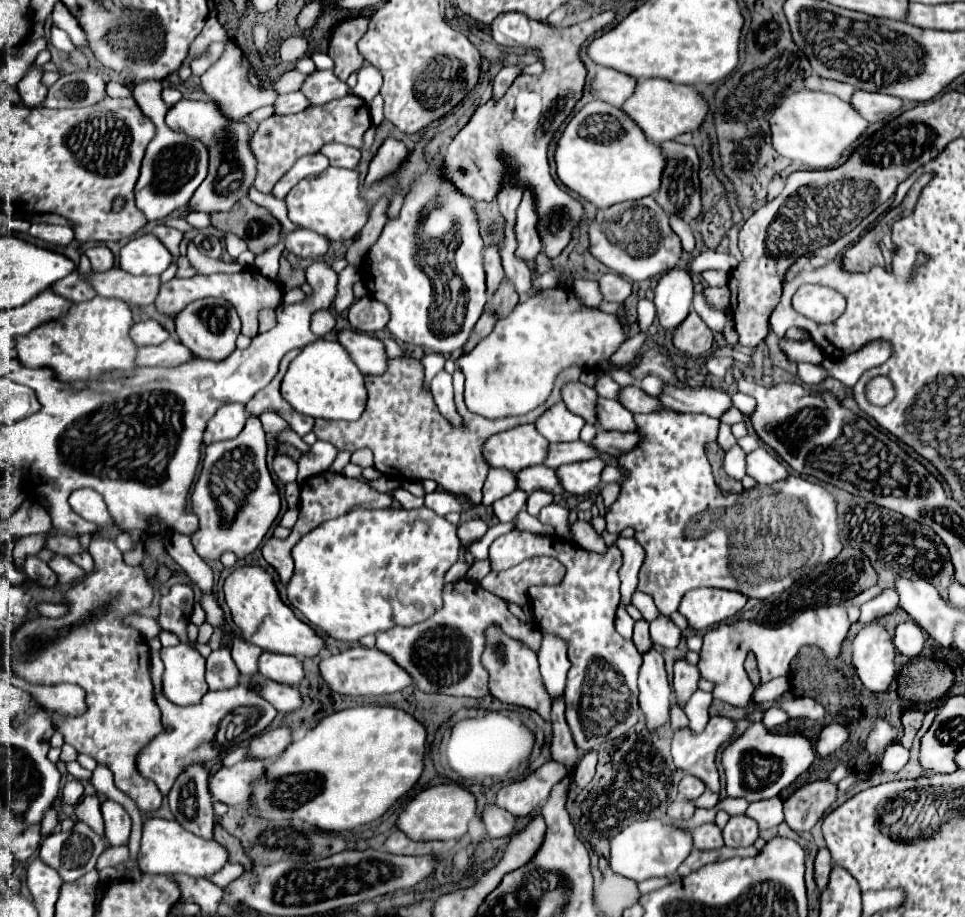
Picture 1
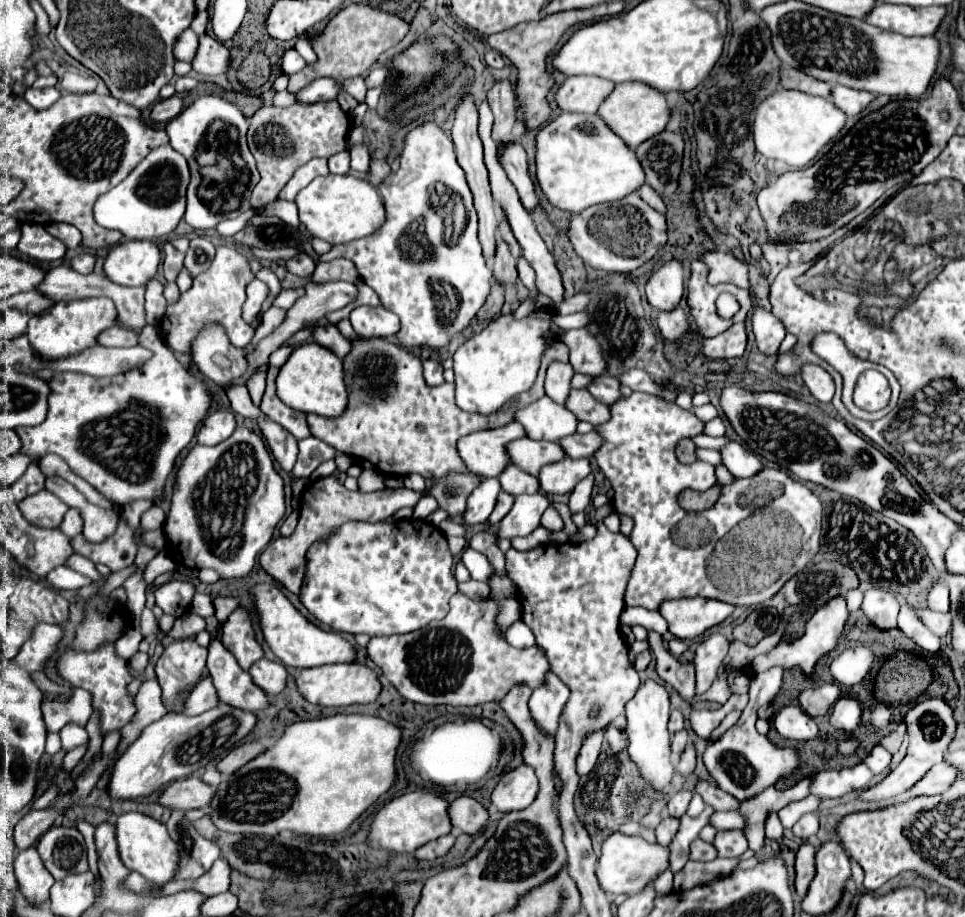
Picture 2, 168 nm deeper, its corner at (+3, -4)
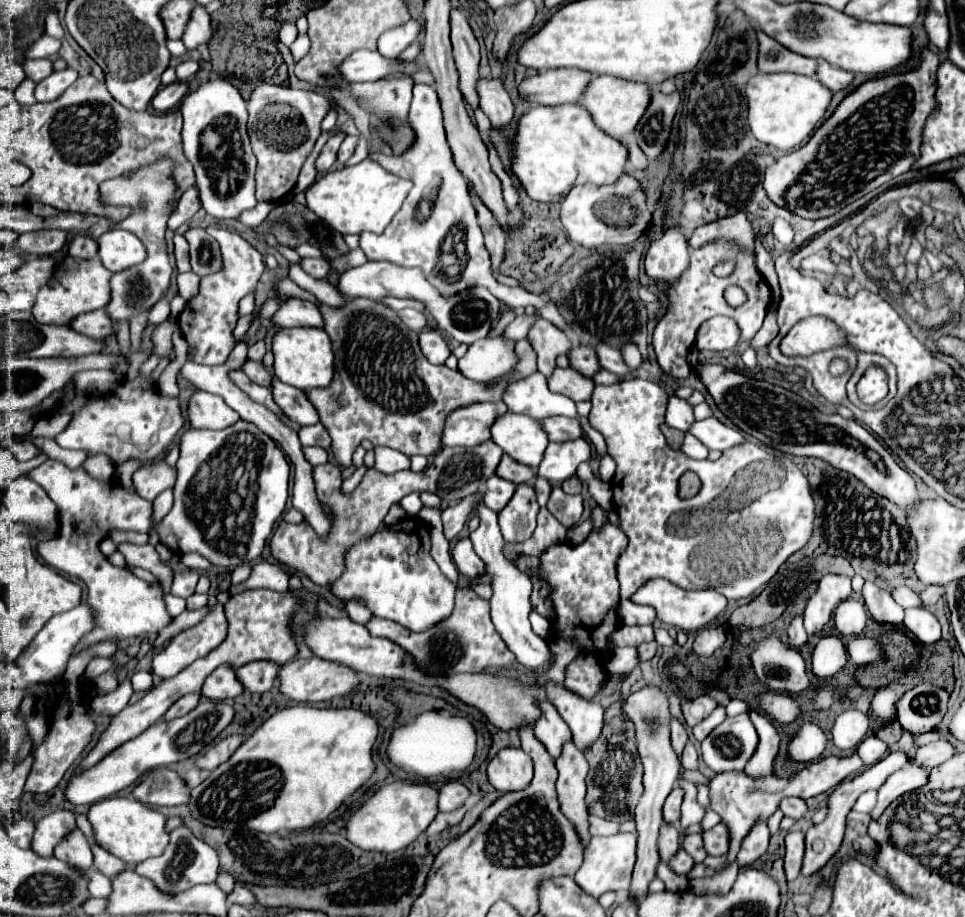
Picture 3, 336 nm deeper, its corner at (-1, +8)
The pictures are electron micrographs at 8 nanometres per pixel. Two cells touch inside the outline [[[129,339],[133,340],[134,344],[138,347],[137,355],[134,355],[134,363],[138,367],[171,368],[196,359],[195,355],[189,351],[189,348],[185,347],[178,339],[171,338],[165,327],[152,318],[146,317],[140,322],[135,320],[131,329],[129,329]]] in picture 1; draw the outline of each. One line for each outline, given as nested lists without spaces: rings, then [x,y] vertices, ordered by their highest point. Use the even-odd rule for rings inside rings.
[[[148,317],[140,322],[135,320],[134,324],[131,326],[131,329],[129,329],[129,339],[133,340],[137,347],[161,344],[161,342],[165,342],[165,340],[169,338],[170,334],[165,327],[162,326],[162,324],[159,324],[158,321]]]
[[[171,337],[161,344],[138,347],[137,355],[134,355],[138,367],[171,368],[193,359],[196,357],[189,348]]]

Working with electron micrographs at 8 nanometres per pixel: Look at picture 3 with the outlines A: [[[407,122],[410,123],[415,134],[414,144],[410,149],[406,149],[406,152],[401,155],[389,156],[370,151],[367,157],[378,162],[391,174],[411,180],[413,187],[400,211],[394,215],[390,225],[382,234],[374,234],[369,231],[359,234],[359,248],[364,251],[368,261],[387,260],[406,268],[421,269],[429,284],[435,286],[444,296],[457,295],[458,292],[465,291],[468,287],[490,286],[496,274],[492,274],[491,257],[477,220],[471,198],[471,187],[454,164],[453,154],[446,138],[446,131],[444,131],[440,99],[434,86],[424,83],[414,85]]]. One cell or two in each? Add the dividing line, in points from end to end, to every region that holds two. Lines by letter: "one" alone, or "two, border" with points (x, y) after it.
A: one

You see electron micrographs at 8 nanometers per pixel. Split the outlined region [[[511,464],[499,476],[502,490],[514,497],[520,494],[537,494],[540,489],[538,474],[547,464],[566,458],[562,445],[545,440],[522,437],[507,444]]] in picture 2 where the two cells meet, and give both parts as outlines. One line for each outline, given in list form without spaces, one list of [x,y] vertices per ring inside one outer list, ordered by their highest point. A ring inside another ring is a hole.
[[[528,437],[511,441],[511,444],[507,444],[507,451],[511,464],[536,477],[543,466],[564,460],[567,455],[560,443],[532,440]]]
[[[509,464],[503,469],[499,476],[499,484],[504,492],[514,497],[520,494],[537,494],[541,491],[538,478],[518,469],[514,464]]]

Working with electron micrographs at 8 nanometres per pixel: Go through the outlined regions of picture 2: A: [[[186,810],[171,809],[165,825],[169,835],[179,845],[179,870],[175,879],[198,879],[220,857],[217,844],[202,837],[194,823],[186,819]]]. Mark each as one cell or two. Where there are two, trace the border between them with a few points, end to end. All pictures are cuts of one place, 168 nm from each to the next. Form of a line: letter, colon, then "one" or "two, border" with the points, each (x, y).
A: one

